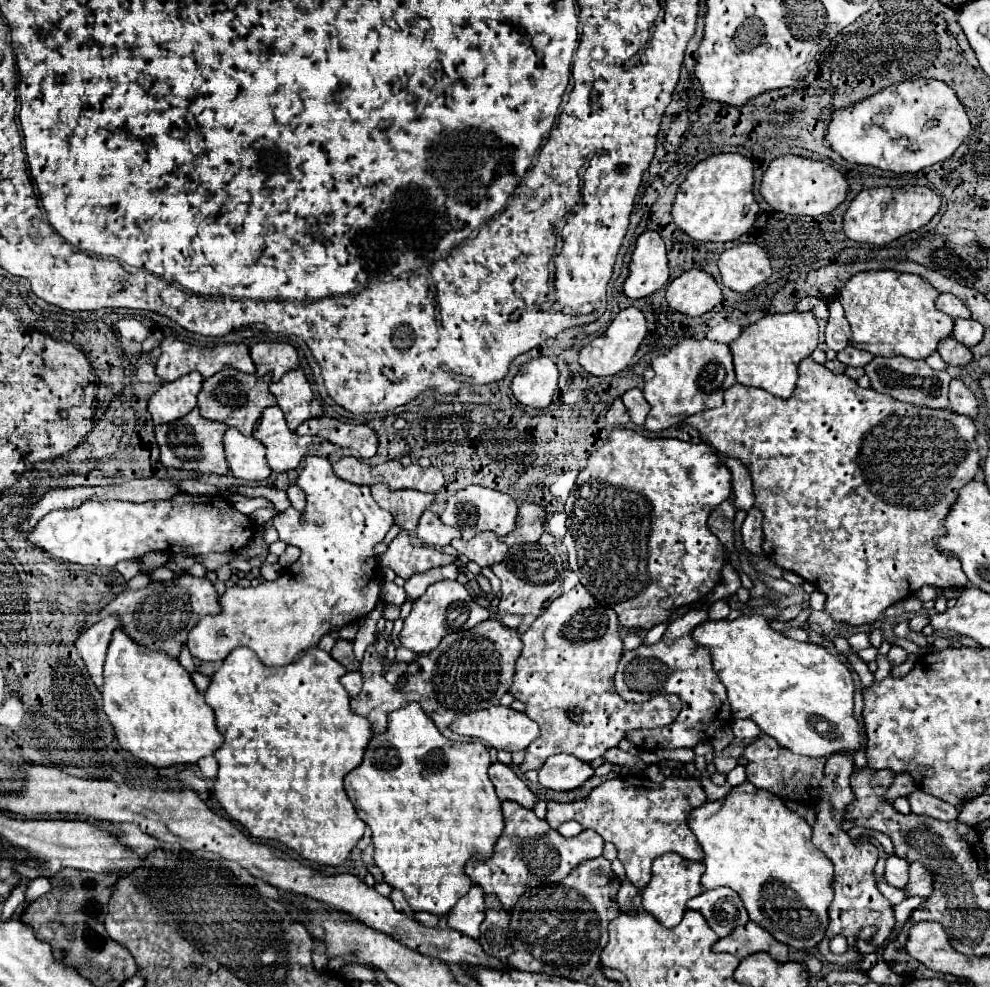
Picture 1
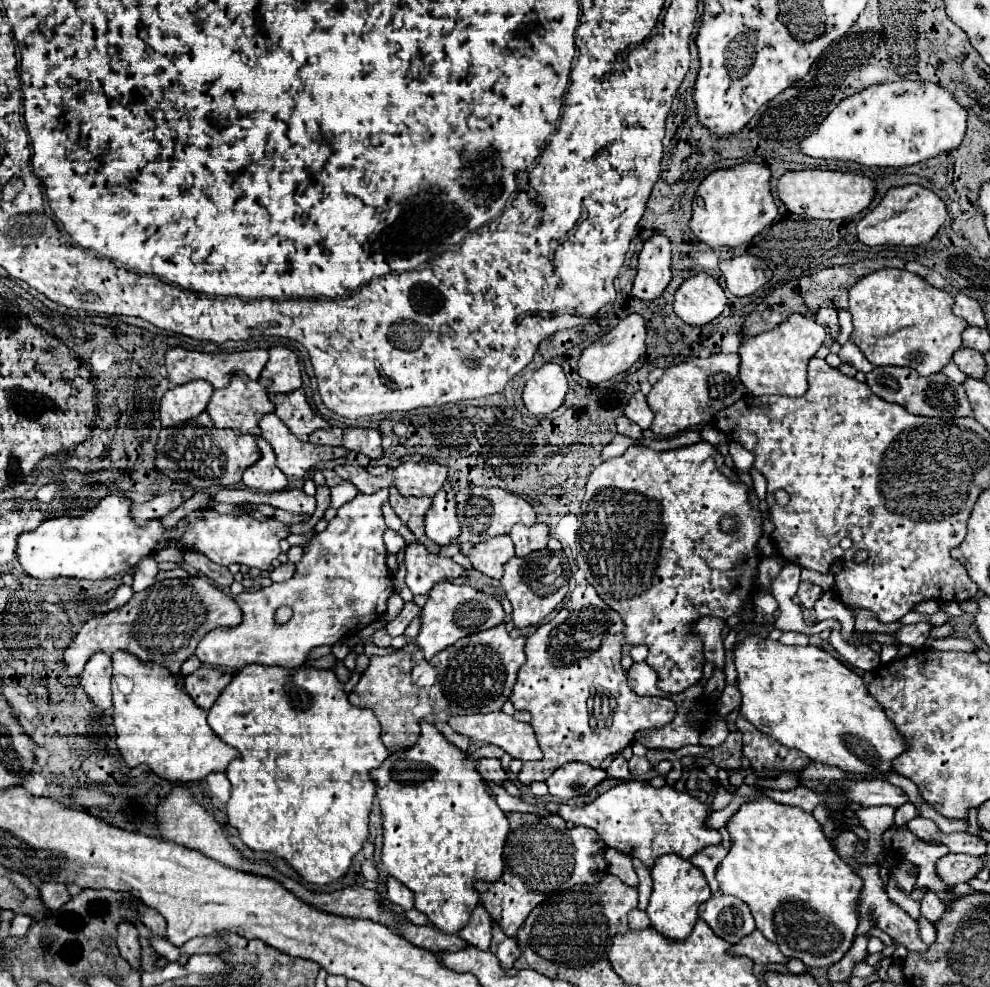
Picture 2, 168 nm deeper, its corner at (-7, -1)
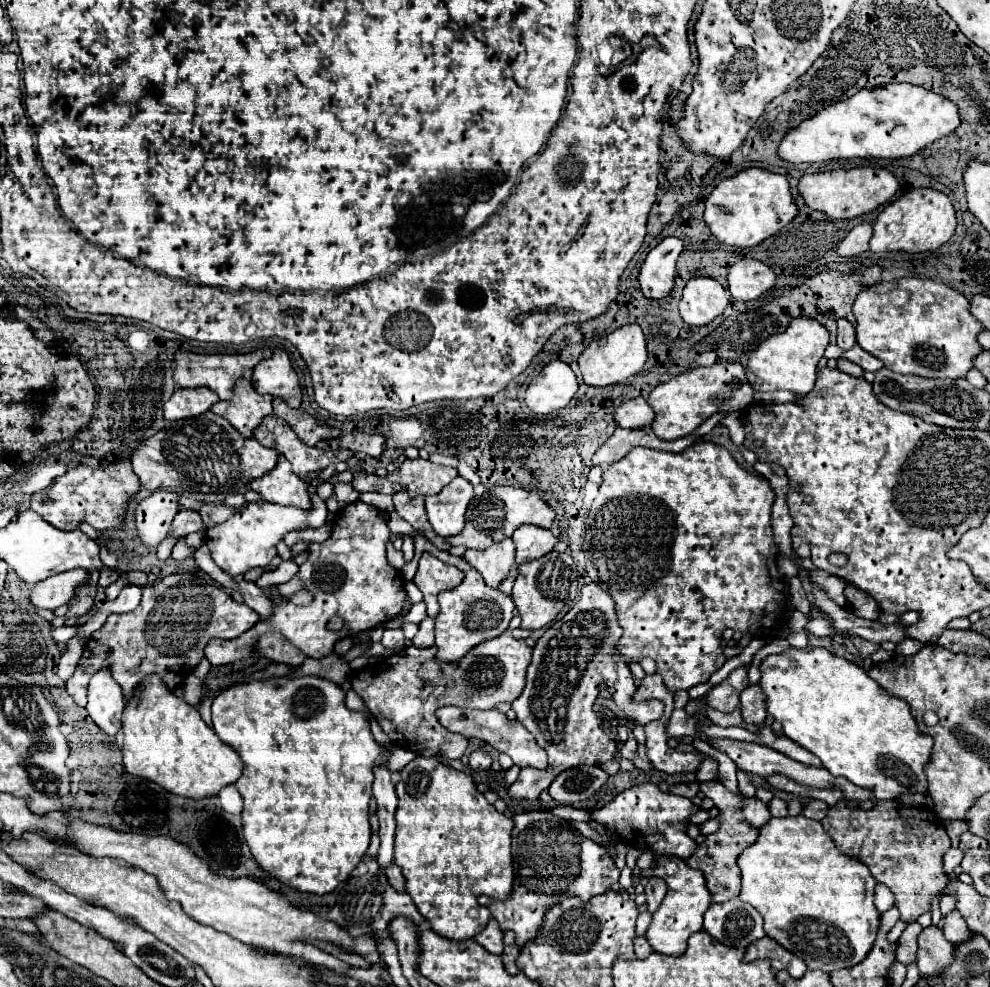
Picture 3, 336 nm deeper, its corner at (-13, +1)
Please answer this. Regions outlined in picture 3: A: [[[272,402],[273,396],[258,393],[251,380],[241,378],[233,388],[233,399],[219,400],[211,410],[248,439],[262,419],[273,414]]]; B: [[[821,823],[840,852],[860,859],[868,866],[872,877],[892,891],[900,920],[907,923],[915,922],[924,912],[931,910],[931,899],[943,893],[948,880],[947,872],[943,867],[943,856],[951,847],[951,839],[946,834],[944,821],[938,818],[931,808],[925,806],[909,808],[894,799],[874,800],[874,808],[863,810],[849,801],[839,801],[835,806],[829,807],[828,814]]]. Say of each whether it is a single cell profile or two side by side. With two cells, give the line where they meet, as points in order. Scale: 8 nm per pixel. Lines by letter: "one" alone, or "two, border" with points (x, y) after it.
A: one
B: one

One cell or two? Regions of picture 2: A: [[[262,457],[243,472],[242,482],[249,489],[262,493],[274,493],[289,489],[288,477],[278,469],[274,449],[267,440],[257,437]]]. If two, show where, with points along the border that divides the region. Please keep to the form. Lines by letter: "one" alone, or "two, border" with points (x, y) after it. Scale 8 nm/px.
A: one

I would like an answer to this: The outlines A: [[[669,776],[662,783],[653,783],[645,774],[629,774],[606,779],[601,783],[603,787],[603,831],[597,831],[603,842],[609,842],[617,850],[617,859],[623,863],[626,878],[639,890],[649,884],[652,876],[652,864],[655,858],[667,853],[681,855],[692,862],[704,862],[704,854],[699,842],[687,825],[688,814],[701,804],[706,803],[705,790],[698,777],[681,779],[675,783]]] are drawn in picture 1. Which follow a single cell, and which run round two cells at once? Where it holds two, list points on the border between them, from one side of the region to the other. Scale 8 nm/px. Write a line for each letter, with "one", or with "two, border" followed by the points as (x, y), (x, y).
A: one

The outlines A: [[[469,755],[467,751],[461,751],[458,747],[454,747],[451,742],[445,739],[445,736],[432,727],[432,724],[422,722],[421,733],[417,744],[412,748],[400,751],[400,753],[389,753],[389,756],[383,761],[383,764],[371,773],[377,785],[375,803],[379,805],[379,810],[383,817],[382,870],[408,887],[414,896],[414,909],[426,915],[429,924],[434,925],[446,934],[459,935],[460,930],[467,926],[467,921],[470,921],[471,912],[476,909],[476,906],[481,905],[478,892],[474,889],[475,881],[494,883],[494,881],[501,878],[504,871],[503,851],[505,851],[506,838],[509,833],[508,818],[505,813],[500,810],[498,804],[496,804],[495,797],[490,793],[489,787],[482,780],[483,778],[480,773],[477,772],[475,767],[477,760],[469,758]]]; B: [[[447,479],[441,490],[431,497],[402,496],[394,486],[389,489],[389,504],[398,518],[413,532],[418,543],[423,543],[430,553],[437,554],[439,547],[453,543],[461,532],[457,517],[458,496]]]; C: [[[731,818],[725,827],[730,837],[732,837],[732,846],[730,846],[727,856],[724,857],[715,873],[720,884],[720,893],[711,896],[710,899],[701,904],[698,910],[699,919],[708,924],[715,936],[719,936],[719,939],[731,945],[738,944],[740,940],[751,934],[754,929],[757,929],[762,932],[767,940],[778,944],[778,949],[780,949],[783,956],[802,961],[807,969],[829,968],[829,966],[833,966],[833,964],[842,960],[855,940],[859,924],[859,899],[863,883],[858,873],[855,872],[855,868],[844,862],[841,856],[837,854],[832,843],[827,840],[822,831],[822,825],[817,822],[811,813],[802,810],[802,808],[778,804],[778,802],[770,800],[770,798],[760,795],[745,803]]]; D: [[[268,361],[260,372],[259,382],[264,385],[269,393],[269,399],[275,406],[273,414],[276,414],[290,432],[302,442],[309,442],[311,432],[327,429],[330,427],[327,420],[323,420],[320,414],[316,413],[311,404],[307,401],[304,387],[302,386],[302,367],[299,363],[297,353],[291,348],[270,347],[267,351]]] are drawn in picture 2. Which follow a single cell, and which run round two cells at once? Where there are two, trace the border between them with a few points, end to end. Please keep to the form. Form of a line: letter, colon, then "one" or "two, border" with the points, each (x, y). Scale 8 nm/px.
A: one
B: two, border (431, 497), (430, 506), (423, 515), (424, 532), (438, 547)
C: two, border (720, 893), (738, 897), (751, 912), (755, 928)
D: two, border (302, 387), (287, 393), (269, 393)

